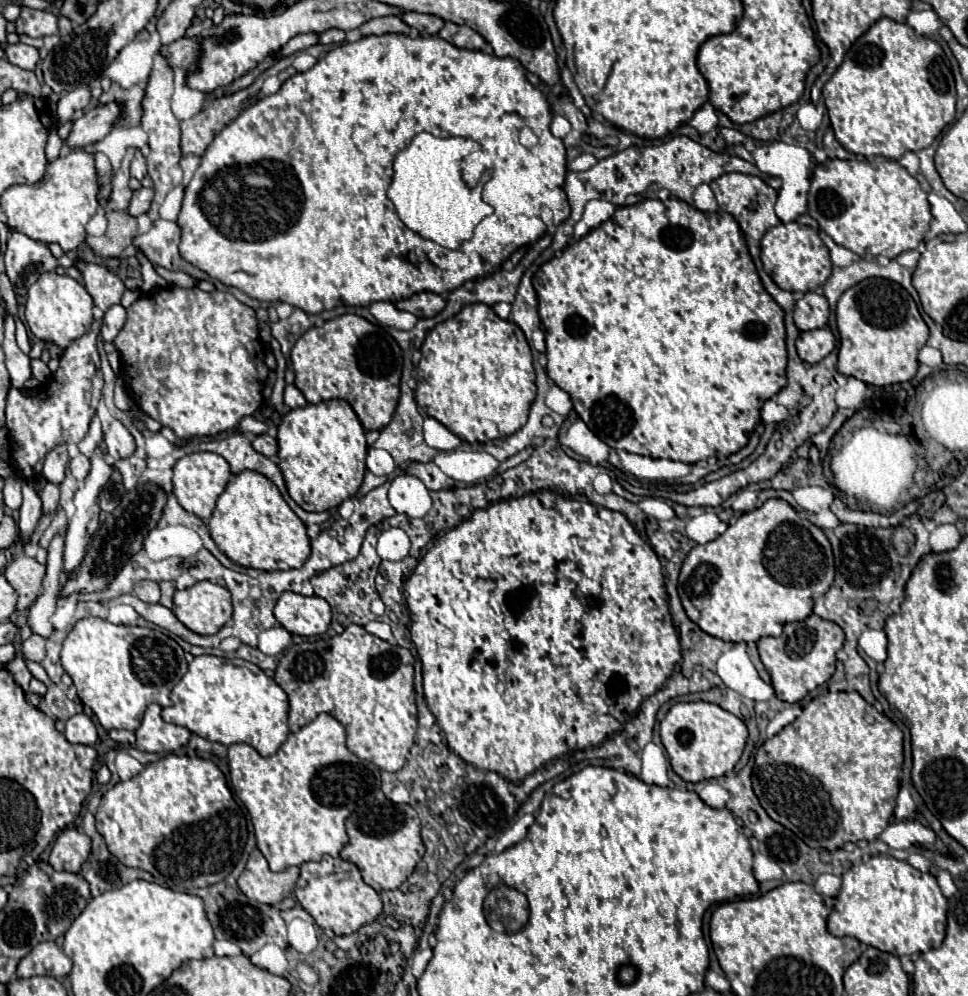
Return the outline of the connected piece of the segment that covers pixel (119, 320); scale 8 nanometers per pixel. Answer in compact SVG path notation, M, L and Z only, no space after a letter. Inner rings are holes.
M113 304L107 308L103 316L103 326L101 326L101 338L105 342L113 342L113 338L119 334L119 330L125 324L125 308L121 304Z

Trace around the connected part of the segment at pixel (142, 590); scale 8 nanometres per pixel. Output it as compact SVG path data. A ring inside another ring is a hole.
M143 580L143 582L135 584L135 596L139 596L143 602L159 602L159 598L161 598L159 584Z

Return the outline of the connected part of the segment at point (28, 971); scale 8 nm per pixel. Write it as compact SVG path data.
M53 940L37 944L17 966L19 978L31 978L37 974L63 978L69 972L71 972L71 960Z

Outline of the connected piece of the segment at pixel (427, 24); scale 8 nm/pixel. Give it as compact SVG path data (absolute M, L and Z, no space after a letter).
M405 12L401 18L405 24L409 24L411 28L417 28L421 34L439 34L439 30L445 24L439 16L419 14L419 12Z

